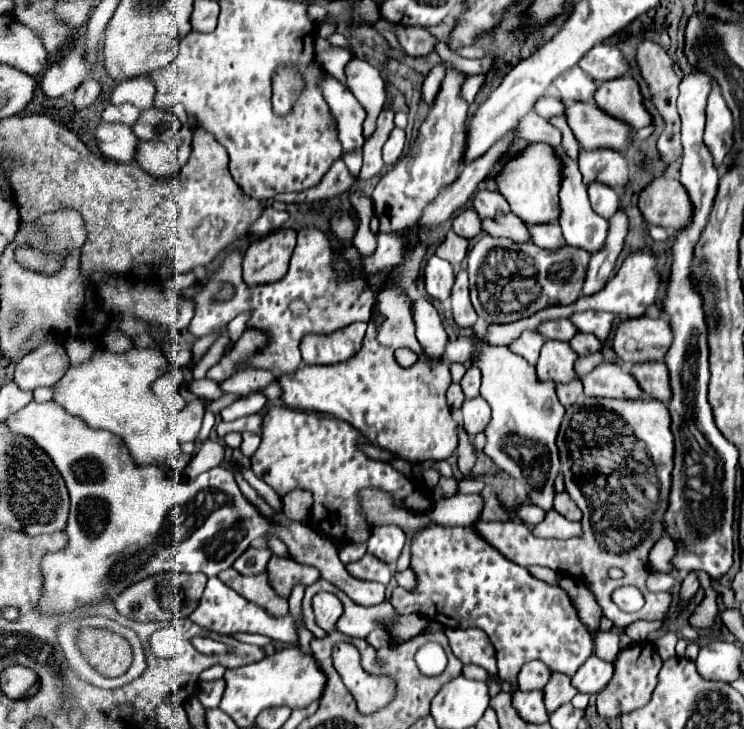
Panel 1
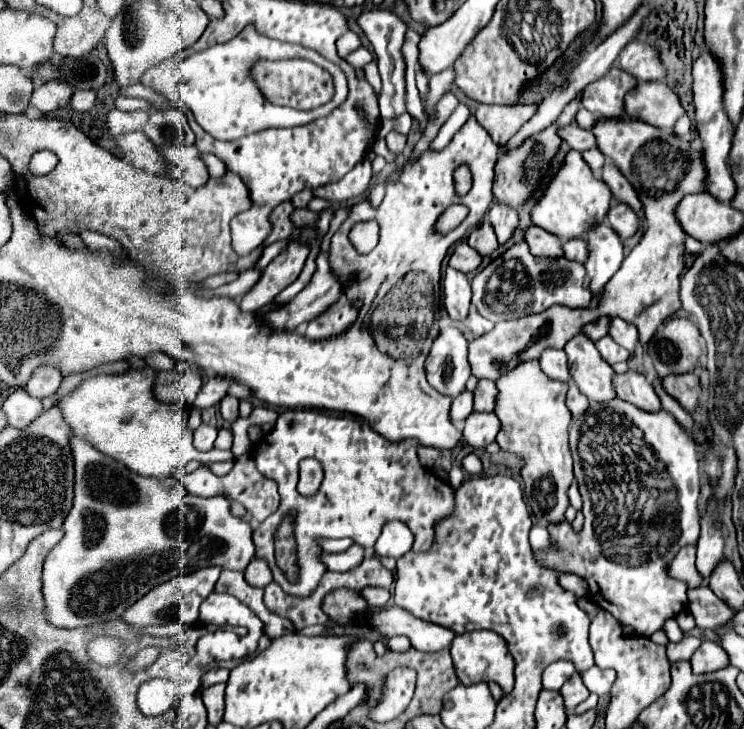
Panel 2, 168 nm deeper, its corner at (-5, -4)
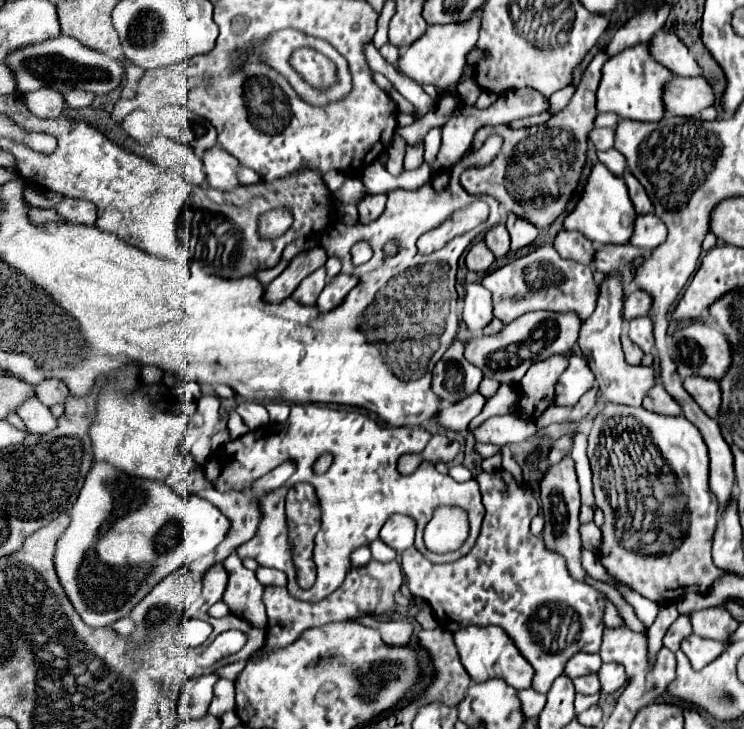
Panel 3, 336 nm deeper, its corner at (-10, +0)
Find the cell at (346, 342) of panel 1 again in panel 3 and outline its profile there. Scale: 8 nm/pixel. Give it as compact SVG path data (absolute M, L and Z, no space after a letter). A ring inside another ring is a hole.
M336 275L326 287L324 291L320 293L316 305L320 309L320 313L328 313L332 309L336 309L344 297L350 293L350 289L356 285L356 277L350 277L350 275Z

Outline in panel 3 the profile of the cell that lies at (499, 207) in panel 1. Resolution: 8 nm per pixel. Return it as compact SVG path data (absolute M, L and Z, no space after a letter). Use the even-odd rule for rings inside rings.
M514 213L508 215L506 229L510 233L510 249L512 251L518 251L518 249L530 245L536 239L536 235L538 235L538 227L536 225L532 225L530 221L526 221L522 217L516 217Z

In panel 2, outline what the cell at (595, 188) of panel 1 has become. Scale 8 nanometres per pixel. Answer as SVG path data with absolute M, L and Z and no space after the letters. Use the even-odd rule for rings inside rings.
M617 203L609 209L609 223L623 241L633 237L639 231L639 217L633 213L633 209L629 209L627 205L621 205L621 203Z

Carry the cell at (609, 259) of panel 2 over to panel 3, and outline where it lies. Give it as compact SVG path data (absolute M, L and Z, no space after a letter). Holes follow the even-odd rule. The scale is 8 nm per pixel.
M608 273L606 279L598 285L598 299L596 299L596 311L582 323L578 345L580 349L588 351L590 369L596 377L596 383L600 387L600 393L610 403L624 403L638 407L642 403L644 393L654 385L654 369L652 367L634 367L624 361L622 349L620 349L620 331L622 331L622 303L624 303L624 289L622 289L622 277L618 273Z

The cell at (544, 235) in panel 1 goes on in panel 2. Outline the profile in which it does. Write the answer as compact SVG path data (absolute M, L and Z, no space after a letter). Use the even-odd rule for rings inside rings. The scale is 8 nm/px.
M571 239L563 243L563 251L565 251L565 257L571 261L579 261L579 263L587 261L587 243L583 239Z

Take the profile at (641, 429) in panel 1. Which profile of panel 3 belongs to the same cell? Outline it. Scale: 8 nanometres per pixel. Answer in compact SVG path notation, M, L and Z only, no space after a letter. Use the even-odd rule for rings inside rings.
M608 405L596 415L590 429L588 459L592 467L594 499L604 511L598 557L616 583L654 603L664 603L664 591L694 585L708 591L712 581L724 575L716 569L710 555L718 523L718 501L708 489L708 449L700 431L686 417L658 415L644 407Z

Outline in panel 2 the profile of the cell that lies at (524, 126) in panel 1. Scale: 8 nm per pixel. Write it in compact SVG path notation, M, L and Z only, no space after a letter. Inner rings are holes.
M571 123L571 125L563 127L563 129L559 131L559 135L561 135L573 149L577 149L577 151L581 151L581 153L587 151L587 149L597 147L595 135L593 135L591 131L587 131L587 129L581 129L577 123Z

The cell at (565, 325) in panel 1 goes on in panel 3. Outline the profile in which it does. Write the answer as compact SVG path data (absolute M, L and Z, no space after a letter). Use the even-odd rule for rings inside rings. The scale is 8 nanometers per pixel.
M634 291L632 295L626 297L624 301L624 311L622 311L622 317L626 321L634 319L634 317L640 317L640 315L646 315L650 311L650 303L652 299L644 293L644 291Z

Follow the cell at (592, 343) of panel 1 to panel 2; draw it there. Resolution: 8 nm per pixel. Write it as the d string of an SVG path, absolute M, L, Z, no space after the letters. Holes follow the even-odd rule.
M609 335L603 337L603 339L599 339L595 345L597 345L601 357L603 357L607 363L611 363L611 365L613 365L613 363L619 363L619 361L627 361L629 355L631 355L627 349L623 349L621 345L617 345Z

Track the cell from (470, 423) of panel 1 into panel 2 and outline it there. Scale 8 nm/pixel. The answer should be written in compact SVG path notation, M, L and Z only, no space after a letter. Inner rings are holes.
M473 411L465 419L463 439L473 449L485 449L489 443L495 441L499 429L501 429L501 421L497 419L495 413L477 413L477 411Z

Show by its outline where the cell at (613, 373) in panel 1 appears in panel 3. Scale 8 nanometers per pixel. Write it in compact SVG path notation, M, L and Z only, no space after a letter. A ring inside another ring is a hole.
M660 381L644 397L642 407L648 409L648 411L654 411L654 413L662 413L662 415L680 415L680 405L664 391Z

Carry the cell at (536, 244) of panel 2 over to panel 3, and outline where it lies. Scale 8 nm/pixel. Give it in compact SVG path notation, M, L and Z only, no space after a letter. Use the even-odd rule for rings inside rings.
M564 229L558 231L552 245L560 253L560 257L564 257L564 259L580 261L584 265L592 263L594 243L588 241L584 235L576 233L576 231L564 231Z

